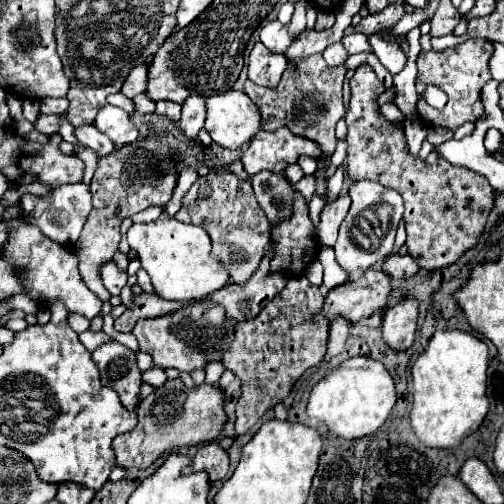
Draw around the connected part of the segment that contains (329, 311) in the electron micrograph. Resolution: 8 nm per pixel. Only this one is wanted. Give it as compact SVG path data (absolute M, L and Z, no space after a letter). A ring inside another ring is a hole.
M366 271L358 279L346 281L344 285L334 287L324 301L324 315L328 319L342 315L350 323L358 323L364 317L370 317L374 311L386 305L386 299L392 291L392 279L386 271Z

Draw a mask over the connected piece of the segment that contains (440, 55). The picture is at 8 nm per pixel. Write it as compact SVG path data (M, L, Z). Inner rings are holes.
M468 39L466 43L462 43L458 47L452 47L452 49L428 51L428 53L422 51L418 55L416 91L420 93L418 117L422 119L422 123L426 123L428 127L446 127L446 129L454 131L466 121L476 123L480 119L480 115L484 113L484 107L480 103L480 91L486 85L486 81L492 79L490 69L486 69L486 65L490 61L490 51L494 51L490 41L486 41L486 39ZM428 85L436 85L448 95L448 103L446 103L444 109L434 109L422 99L424 89Z

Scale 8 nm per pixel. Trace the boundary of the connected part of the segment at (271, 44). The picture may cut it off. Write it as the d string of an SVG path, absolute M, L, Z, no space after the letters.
M304 1L304 5L296 5L296 11L292 15L292 23L290 25L282 25L280 21L270 21L262 33L260 33L260 41L272 51L272 53L284 53L296 39L298 35L306 29L306 7L308 3Z

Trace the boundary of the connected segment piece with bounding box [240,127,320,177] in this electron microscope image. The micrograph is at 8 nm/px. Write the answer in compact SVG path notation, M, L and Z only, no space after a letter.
M282 127L272 133L260 131L250 147L242 155L242 167L252 177L260 171L284 173L284 169L298 161L300 155L316 157L320 155L320 147L304 137L290 133L290 129Z

